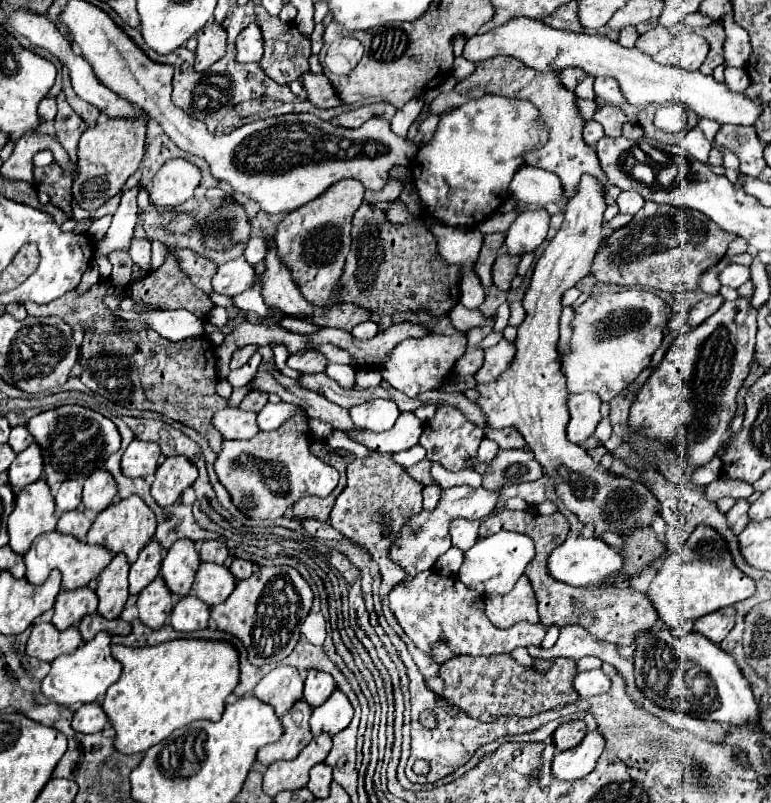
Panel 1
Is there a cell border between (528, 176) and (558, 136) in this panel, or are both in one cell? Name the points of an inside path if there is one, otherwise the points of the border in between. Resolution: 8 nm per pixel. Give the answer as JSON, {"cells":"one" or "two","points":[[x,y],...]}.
{"cells":"two","points":[[524,164],[540,167],[557,175],[563,188],[562,201]]}

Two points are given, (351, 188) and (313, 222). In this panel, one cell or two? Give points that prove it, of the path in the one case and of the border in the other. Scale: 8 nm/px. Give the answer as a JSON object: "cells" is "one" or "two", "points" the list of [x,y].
{"cells":"one","points":[[336,211]]}

